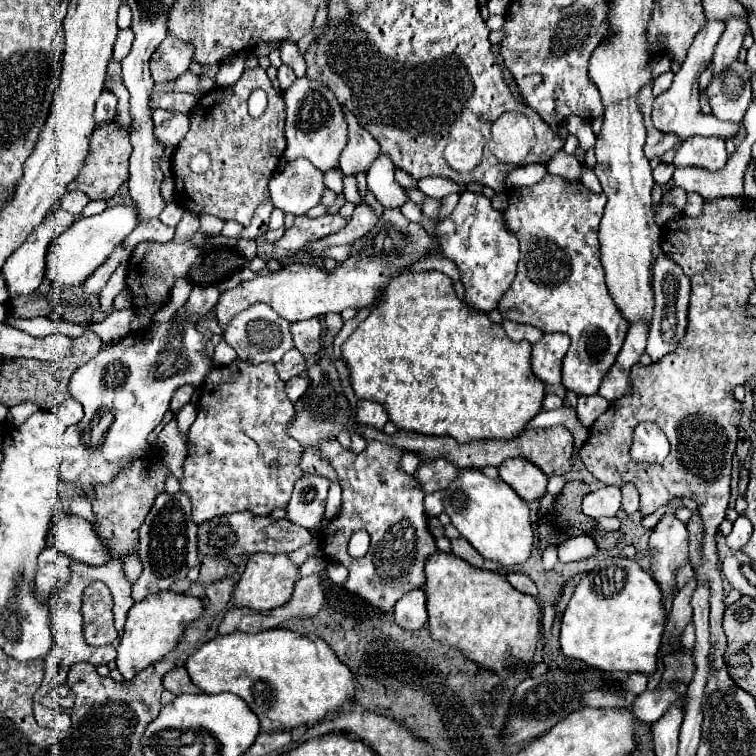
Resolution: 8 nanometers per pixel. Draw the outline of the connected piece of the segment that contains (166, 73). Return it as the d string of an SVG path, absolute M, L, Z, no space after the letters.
M168 37L156 47L154 55L150 57L150 73L154 83L176 81L188 71L190 63L192 47L184 41L174 41L174 37Z

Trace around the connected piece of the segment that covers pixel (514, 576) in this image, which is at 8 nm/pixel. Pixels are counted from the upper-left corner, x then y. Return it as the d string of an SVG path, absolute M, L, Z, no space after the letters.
M510 573L510 575L506 575L506 579L520 593L526 593L526 595L536 597L536 585L534 585L534 581L528 575L524 575L524 573Z

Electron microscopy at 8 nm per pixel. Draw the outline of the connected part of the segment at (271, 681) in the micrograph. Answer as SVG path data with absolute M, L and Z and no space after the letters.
M286 629L216 637L188 657L186 671L204 693L234 693L242 697L260 719L260 733L292 731L302 725L322 723L330 713L340 713L342 705L354 701L354 693L360 689L352 671L338 661L326 641L312 633L302 635Z

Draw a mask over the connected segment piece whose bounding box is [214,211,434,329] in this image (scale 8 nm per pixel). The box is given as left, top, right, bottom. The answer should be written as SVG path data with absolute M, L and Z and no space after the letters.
M388 211L388 221L380 219L366 239L354 243L356 257L348 259L344 265L338 265L334 273L326 273L316 265L286 265L278 273L256 275L250 281L240 283L234 289L228 289L220 295L214 305L220 327L228 325L232 317L256 301L268 303L280 317L286 321L304 321L312 317L324 317L328 313L342 313L346 307L368 307L378 299L378 289L388 285L392 269L404 269L404 265L420 259L432 247L432 237L424 231L420 223L408 221L400 211Z

